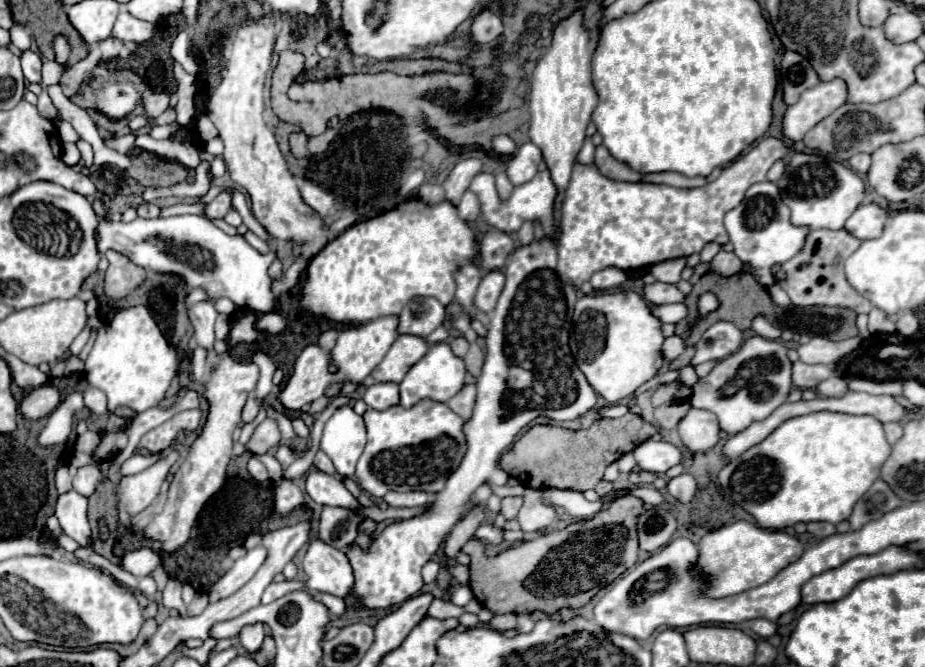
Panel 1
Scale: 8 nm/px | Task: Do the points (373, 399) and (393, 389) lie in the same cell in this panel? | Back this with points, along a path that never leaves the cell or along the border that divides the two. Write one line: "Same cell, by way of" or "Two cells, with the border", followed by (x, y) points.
Same cell, by way of (370, 393)

